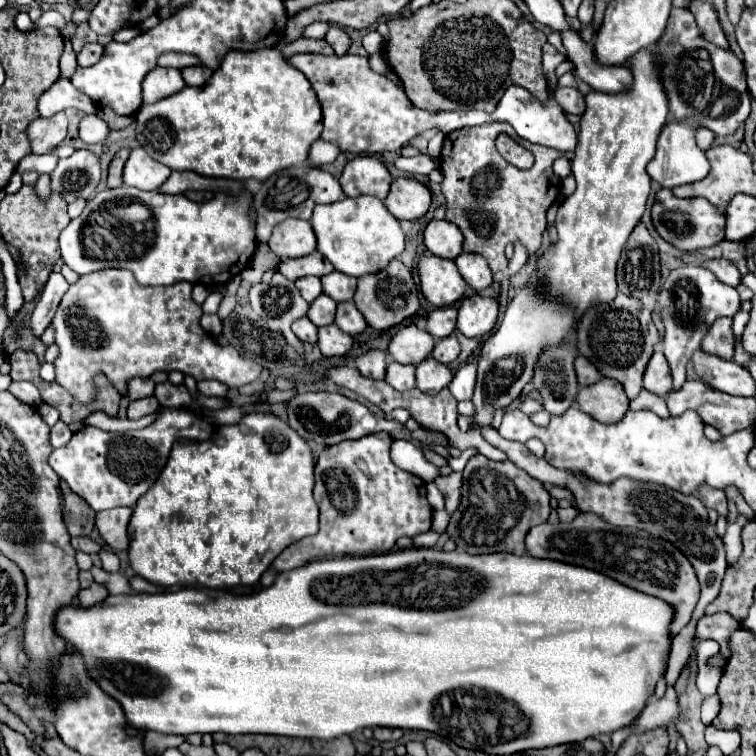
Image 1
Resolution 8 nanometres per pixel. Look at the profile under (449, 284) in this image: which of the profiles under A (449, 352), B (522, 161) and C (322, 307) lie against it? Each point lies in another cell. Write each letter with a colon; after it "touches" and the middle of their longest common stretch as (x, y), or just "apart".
A: apart
B: apart
C: apart

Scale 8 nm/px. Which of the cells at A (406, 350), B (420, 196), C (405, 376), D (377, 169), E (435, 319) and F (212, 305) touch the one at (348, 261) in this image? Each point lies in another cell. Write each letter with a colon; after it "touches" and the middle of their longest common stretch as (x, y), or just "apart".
A: apart
B: touches (390, 213)
C: apart
D: touches (366, 194)
E: apart
F: apart

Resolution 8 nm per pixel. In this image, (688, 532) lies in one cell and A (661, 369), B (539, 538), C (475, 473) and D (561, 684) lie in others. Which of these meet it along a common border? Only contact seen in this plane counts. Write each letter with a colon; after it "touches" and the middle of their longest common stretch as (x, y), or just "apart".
A: apart
B: touches (663, 539)
C: touches (526, 472)
D: touches (668, 657)

